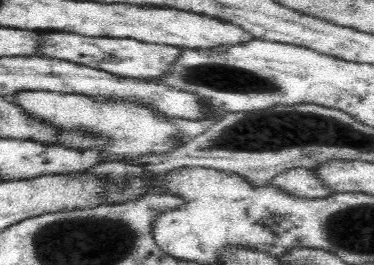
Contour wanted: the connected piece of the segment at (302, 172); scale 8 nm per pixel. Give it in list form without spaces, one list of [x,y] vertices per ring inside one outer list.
[[[292,168],[271,181],[272,185],[296,197],[328,197],[333,193],[318,182],[318,178],[306,168]]]

